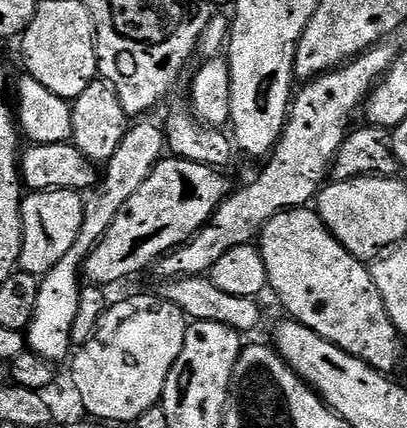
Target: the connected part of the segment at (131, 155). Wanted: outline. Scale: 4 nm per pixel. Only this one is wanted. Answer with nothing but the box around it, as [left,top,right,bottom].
[27,118,167,362]

